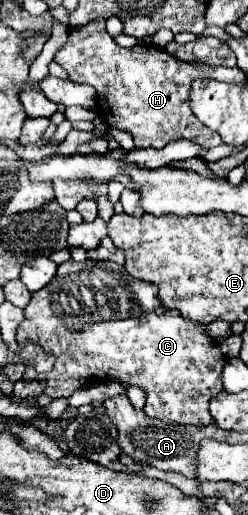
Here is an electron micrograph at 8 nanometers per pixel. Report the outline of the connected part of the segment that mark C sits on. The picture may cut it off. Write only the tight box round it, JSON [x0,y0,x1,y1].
[17,260,225,426]

